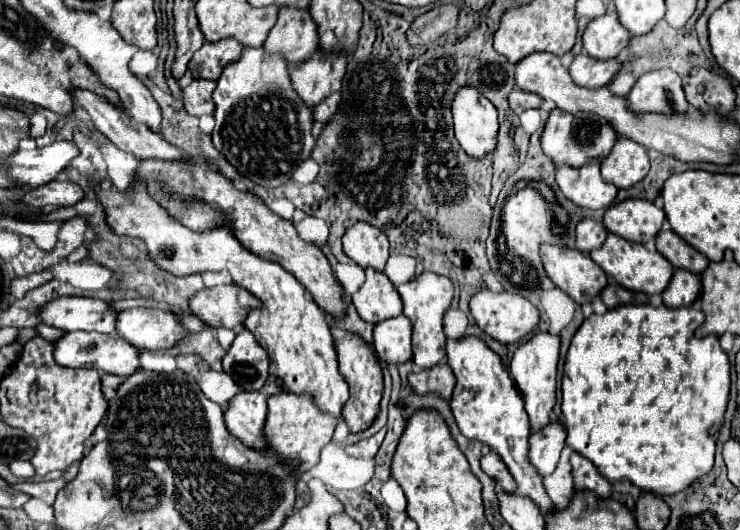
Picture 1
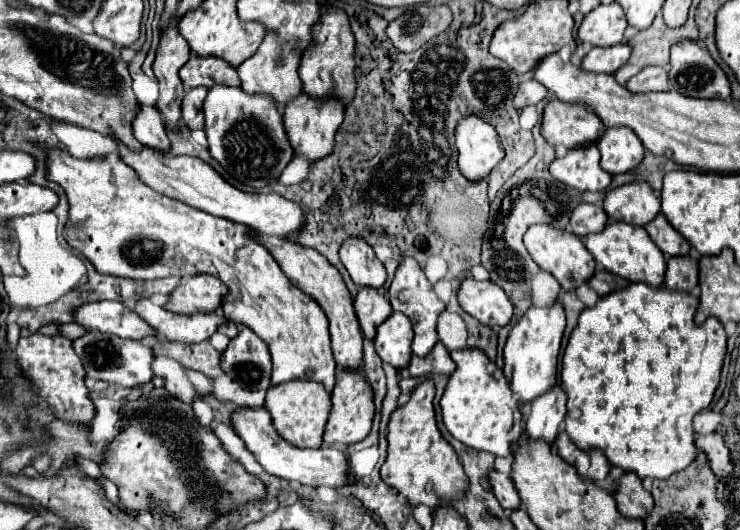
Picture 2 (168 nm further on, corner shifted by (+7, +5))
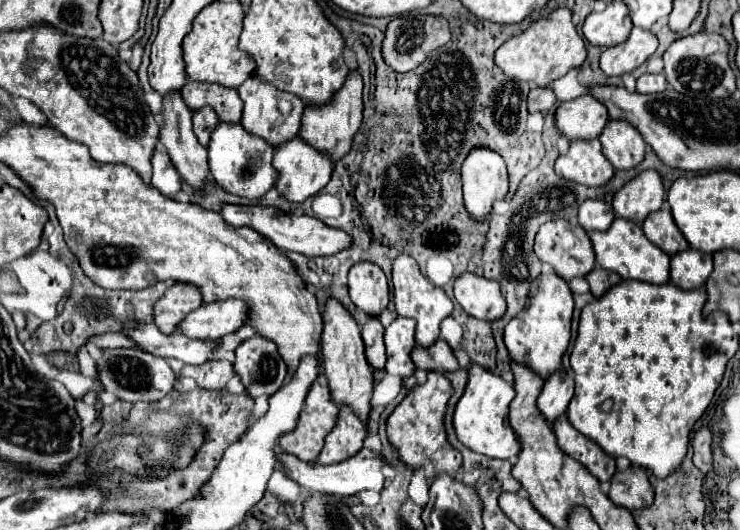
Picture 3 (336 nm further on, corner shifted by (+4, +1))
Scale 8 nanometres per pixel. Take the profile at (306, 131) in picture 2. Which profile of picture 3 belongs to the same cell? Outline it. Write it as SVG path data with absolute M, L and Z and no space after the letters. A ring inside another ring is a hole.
M299 137L291 139L289 143L281 145L275 155L273 155L273 167L279 171L279 179L275 183L275 189L279 191L281 197L285 197L291 203L303 203L309 197L315 197L331 179L331 159L319 151L315 151L313 147L309 147L307 143L303 143Z

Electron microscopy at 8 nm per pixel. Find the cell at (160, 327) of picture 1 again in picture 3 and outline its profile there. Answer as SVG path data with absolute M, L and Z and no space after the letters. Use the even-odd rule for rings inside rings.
M239 299L203 303L191 311L179 325L179 331L191 339L221 339L249 323L247 305Z

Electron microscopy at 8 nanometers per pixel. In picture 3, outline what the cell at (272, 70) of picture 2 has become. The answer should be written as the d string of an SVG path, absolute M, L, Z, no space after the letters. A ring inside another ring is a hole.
M251 75L247 79L247 83L243 83L239 89L239 97L243 101L243 117L241 117L241 125L247 133L251 135L259 135L261 139L265 139L267 143L271 143L271 147L279 147L283 143L287 143L289 139L293 139L299 133L301 127L301 119L303 115L303 103L289 93L281 93L277 89L273 89L271 85L263 83L259 77Z

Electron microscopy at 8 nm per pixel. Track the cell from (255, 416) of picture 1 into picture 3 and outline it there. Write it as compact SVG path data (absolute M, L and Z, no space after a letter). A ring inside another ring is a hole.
M363 447L355 457L341 461L341 463L335 463L335 465L327 465L327 467L299 461L295 455L287 455L287 453L281 453L279 461L285 465L289 479L297 481L305 489L319 491L319 493L333 493L333 495L341 495L341 497L351 497L351 495L357 495L359 491L365 491L365 489L381 491L383 483L385 483L385 475L383 475L383 467L387 465L385 457L375 455L367 447Z

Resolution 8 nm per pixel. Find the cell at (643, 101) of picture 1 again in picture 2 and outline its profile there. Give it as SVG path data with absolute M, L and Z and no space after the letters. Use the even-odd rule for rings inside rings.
M644 67L636 73L628 83L626 89L632 93L648 93L648 91L668 91L668 71L664 67Z

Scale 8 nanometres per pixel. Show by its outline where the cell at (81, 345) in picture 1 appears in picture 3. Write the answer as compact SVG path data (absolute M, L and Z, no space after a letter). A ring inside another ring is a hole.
M105 349L103 359L105 367L101 369L101 383L107 391L121 393L117 395L121 401L155 403L169 395L177 383L177 375L171 371L169 363L163 357L145 353L141 349Z

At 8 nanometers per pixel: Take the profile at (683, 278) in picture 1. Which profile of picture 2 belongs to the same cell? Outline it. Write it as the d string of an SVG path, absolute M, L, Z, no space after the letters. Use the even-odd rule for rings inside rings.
M670 257L666 275L664 275L664 287L676 289L676 291L694 291L698 285L698 263L690 257Z

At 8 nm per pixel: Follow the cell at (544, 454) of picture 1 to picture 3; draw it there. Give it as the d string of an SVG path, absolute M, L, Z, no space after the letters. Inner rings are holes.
M565 367L555 371L555 375L551 375L551 379L545 381L537 405L549 423L553 423L559 415L567 411L567 405L573 397L573 389L575 389L573 373L567 371Z

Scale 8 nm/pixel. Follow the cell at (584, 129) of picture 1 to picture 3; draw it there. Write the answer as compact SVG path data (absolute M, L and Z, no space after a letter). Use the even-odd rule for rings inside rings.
M587 93L561 103L555 113L557 129L569 139L595 139L601 135L607 121L607 107Z

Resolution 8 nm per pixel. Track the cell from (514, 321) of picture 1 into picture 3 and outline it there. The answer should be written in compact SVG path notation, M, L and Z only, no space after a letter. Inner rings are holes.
M463 273L455 279L455 299L467 311L467 315L475 315L475 319L495 321L505 313L505 299L501 295L499 283L493 279L485 279L475 273Z

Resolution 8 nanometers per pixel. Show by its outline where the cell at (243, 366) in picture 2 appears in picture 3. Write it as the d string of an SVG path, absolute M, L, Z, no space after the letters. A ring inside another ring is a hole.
M255 335L235 349L235 373L241 377L245 391L257 399L259 395L273 395L281 389L287 365L273 341Z

